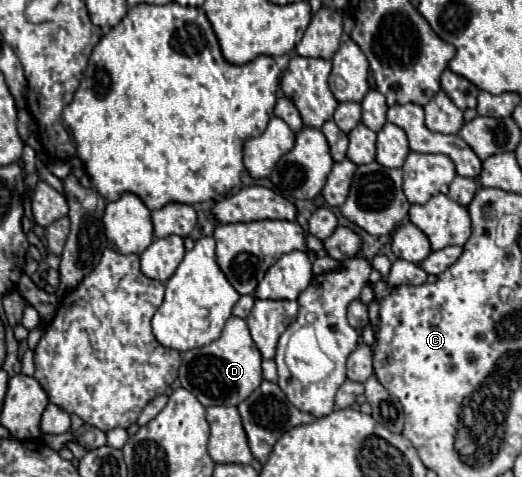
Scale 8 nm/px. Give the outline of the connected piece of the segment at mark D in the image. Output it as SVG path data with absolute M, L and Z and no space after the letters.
M229 318L221 338L217 338L209 346L183 352L181 358L181 386L189 390L203 406L237 406L263 382L261 354L243 318Z

